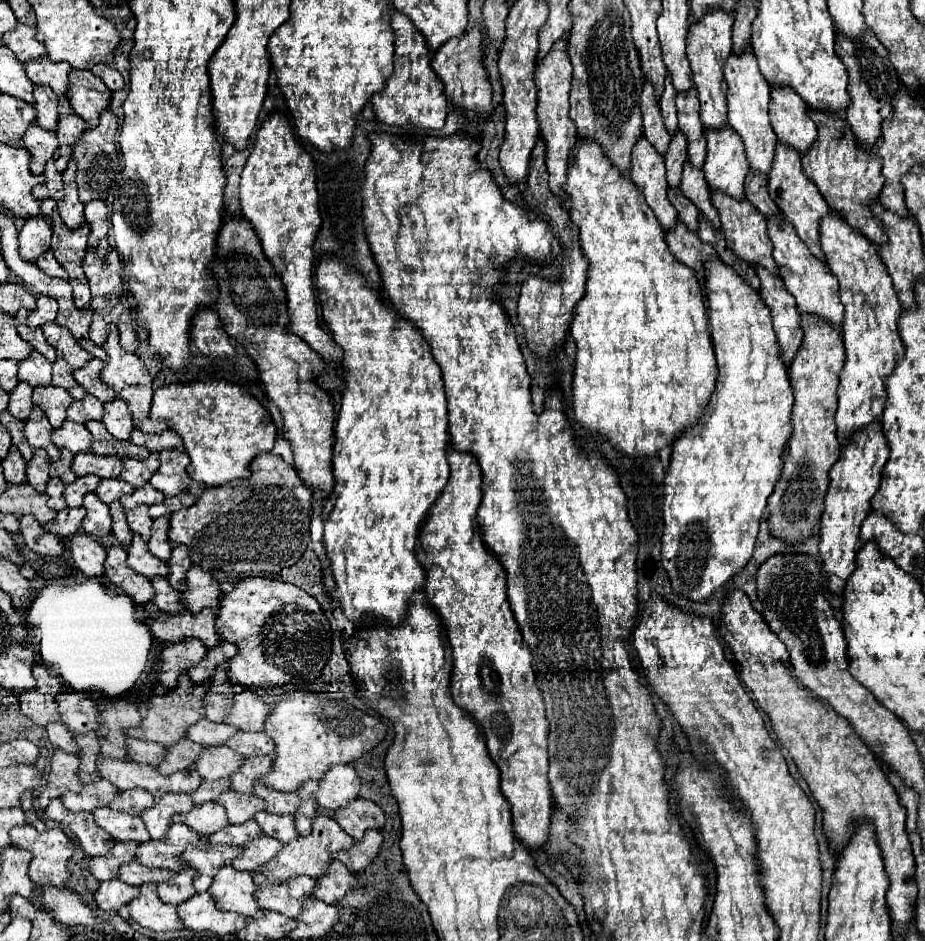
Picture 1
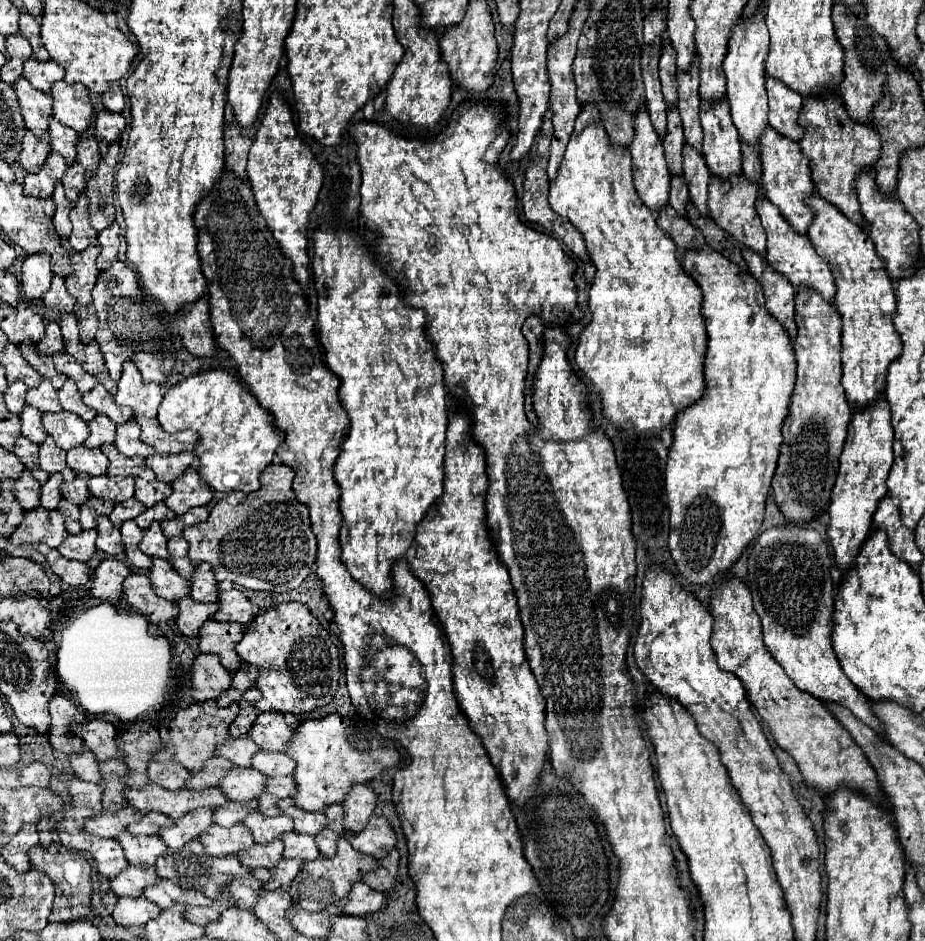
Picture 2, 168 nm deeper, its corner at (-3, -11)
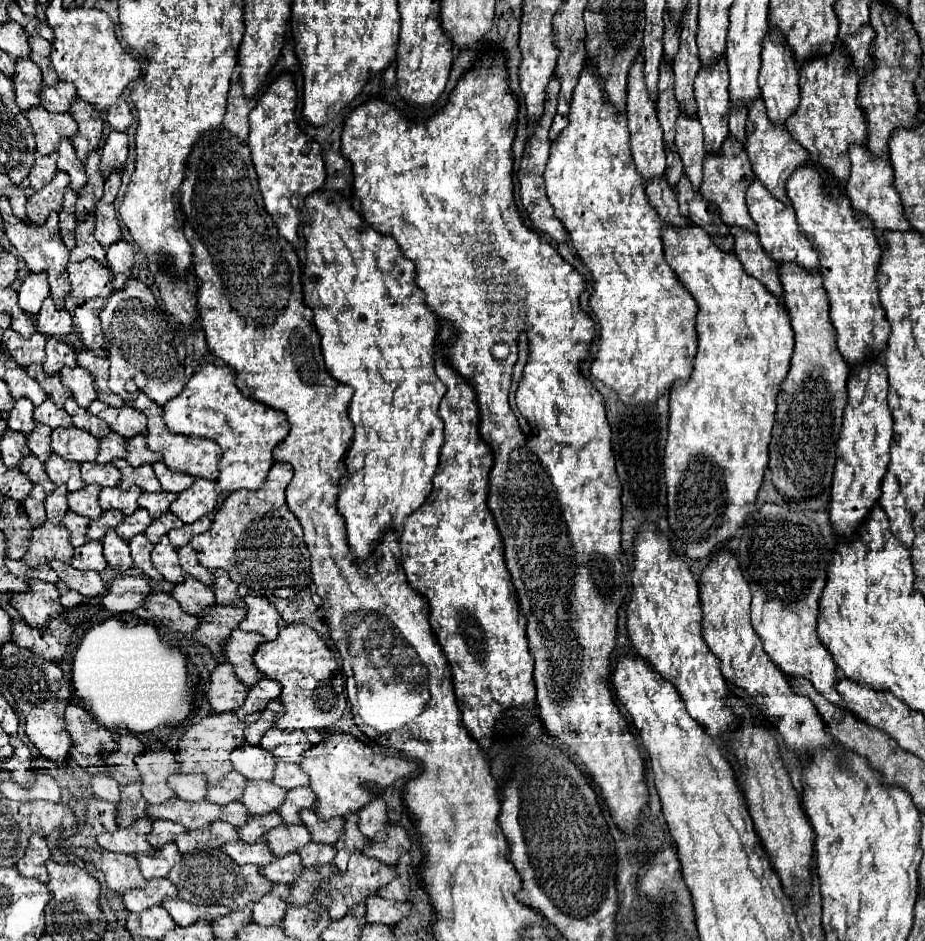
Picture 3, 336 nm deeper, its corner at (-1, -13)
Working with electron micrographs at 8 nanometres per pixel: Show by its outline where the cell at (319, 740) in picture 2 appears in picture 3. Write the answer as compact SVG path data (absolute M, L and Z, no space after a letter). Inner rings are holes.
M331 733L321 743L313 745L305 751L301 769L309 777L309 787L317 795L315 815L319 819L343 817L347 813L359 811L371 799L379 797L387 785L395 779L405 777L415 771L415 763L409 763L401 757L389 757L377 753L371 745L347 735L347 733Z

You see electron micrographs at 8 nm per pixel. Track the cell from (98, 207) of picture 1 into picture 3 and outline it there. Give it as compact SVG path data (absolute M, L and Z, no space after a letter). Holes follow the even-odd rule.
M119 239L117 243L113 243L107 249L107 263L109 263L109 269L113 271L115 289L121 289L125 285L125 281L131 277L133 257L135 257L135 251L133 251L131 243L127 243L125 239Z

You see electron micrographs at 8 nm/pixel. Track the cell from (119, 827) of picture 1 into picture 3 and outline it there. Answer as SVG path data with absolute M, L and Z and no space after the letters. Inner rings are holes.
M165 843L165 847L155 849L153 855L135 855L141 873L145 879L153 877L167 877L169 869L181 859L175 843Z

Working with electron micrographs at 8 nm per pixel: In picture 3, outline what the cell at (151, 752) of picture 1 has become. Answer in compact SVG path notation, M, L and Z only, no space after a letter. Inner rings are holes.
M171 775L169 787L177 797L185 801L201 801L205 797L205 777L203 775Z

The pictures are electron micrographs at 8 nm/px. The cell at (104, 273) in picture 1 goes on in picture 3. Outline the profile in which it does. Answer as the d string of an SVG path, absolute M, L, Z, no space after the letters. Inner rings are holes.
M131 277L127 279L125 287L119 291L113 291L105 303L105 307L99 311L99 319L103 325L103 337L107 339L103 343L103 349L107 353L107 359L111 361L111 373L109 373L109 389L117 395L125 395L125 383L129 379L133 379L137 383L137 387L157 405L165 405L169 399L173 399L175 395L181 393L181 389L185 387L185 347L183 347L183 339L179 337L177 331L177 323L175 319L169 315L169 311L157 303L157 299L153 297L151 289L141 283L139 279Z

